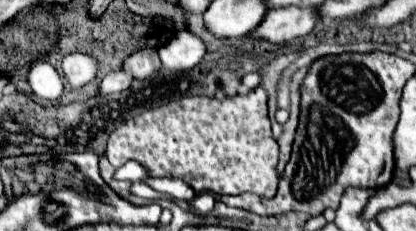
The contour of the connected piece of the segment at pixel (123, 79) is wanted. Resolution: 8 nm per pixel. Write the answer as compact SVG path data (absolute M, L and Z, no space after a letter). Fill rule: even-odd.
M117 68L117 70L109 72L109 74L103 78L99 90L101 90L101 94L107 94L107 92L121 92L121 90L129 88L131 82L133 82L133 76L127 74L123 68Z

